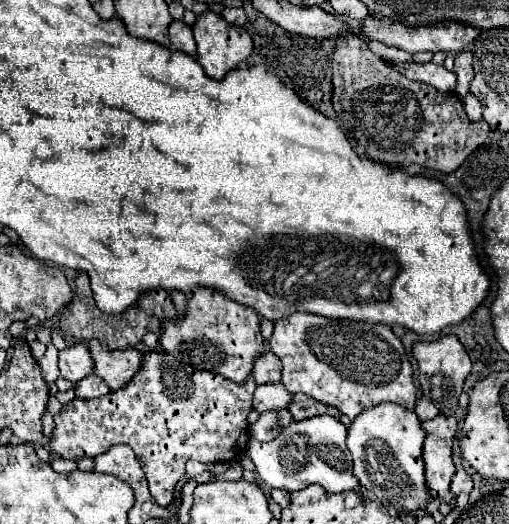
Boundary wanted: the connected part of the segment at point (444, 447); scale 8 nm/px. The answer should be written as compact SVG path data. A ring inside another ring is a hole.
M438 414L436 418L422 422L422 428L426 430L424 464L428 490L434 498L452 504L454 494L450 492L450 480L456 472L456 466L452 462L452 442L458 428L458 420L456 416Z

